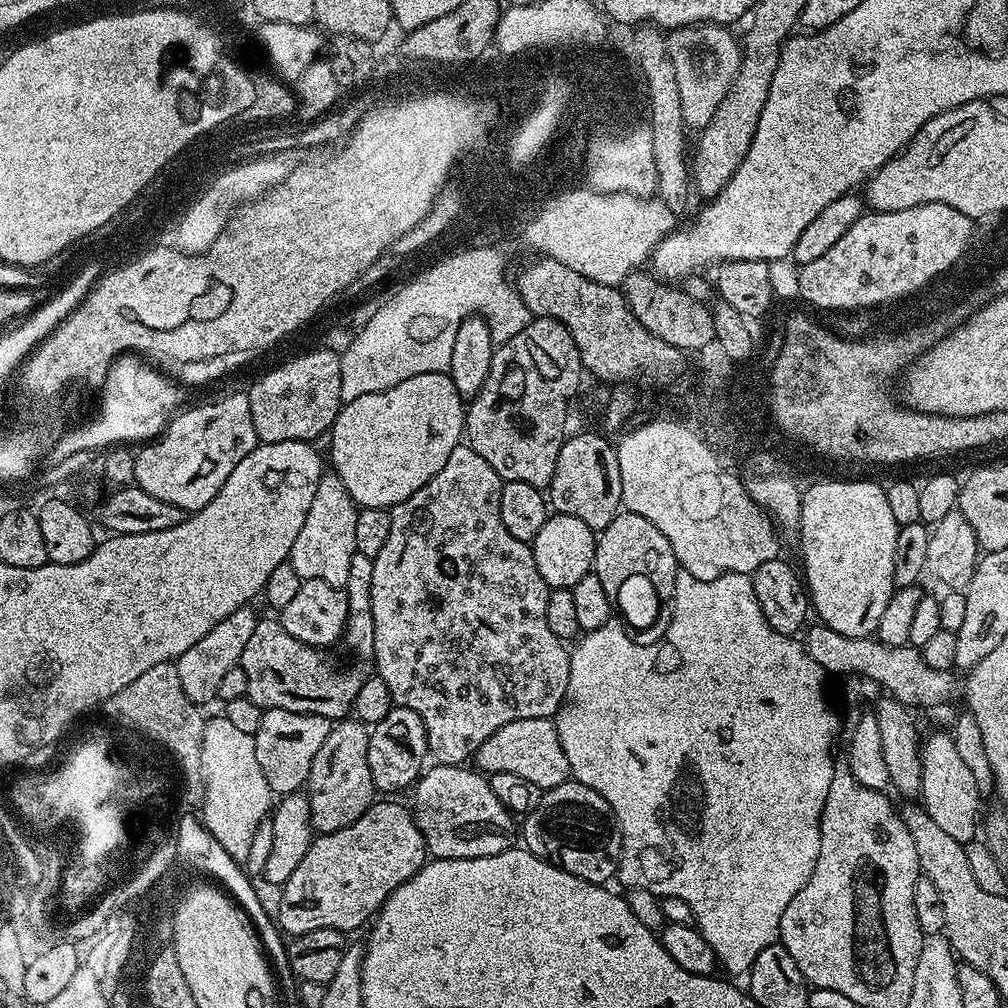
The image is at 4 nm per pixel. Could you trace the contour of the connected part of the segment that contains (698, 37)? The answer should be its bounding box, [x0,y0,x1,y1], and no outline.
[667,24,742,130]

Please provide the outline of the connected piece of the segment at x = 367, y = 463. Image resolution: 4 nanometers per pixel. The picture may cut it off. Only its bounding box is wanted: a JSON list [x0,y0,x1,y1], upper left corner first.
[330,372,465,509]

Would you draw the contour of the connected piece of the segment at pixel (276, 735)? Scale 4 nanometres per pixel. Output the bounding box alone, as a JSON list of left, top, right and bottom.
[256,708,333,798]

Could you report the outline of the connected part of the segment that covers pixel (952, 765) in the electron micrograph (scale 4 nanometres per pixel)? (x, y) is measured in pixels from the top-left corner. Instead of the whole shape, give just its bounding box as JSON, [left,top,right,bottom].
[919,731,982,846]

